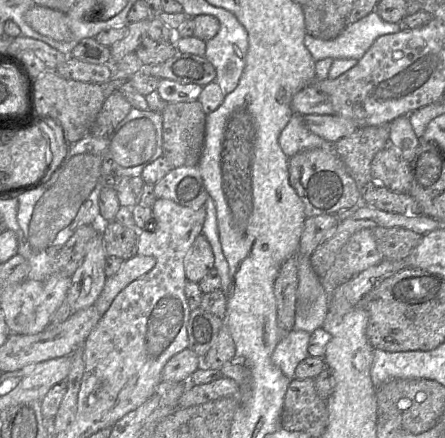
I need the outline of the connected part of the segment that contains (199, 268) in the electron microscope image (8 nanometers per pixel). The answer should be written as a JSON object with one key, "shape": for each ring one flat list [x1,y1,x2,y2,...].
{"shape":[[199,234,185,258,185,276,188,281,198,283,214,267,214,255,206,237]]}

